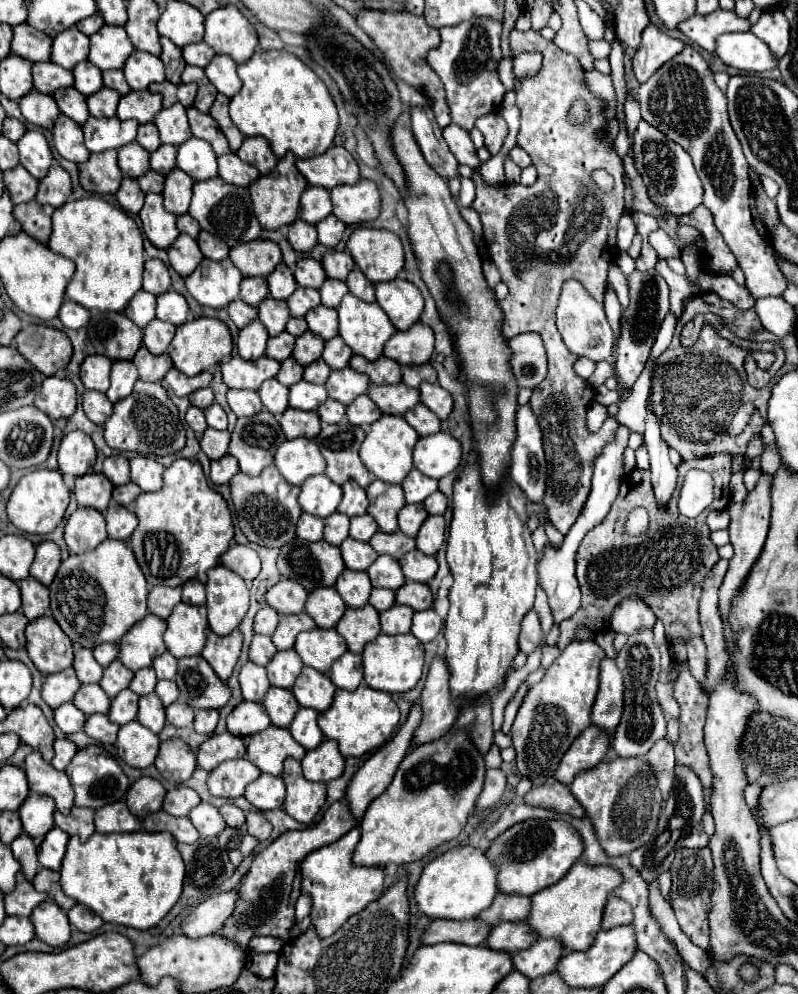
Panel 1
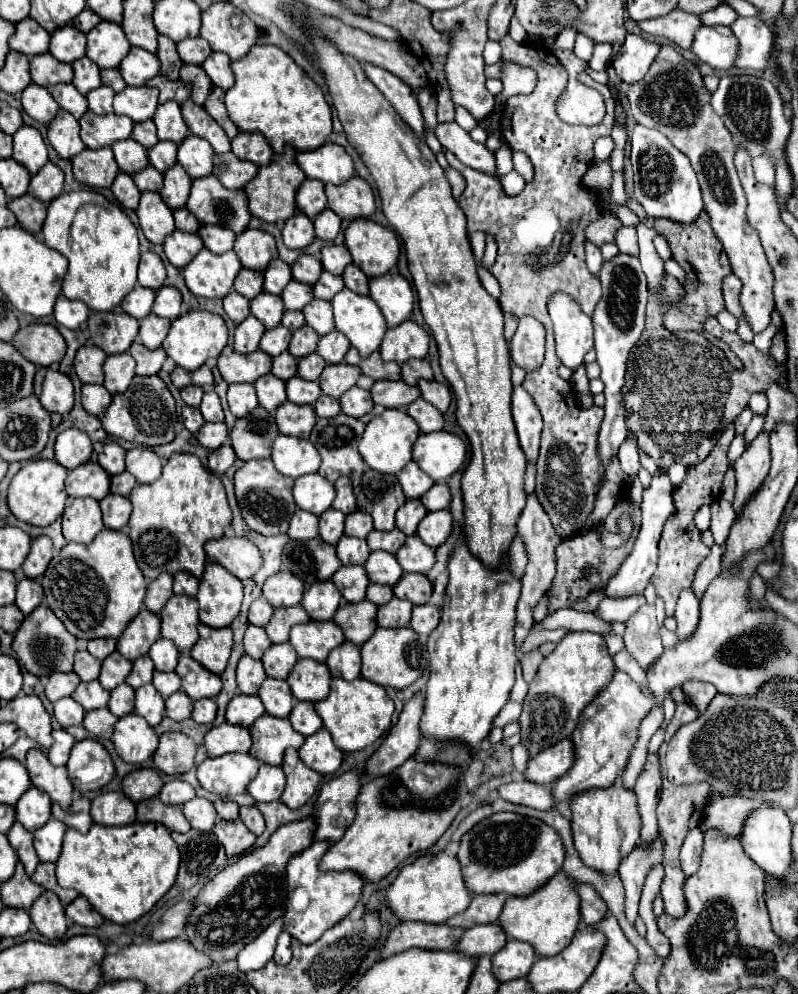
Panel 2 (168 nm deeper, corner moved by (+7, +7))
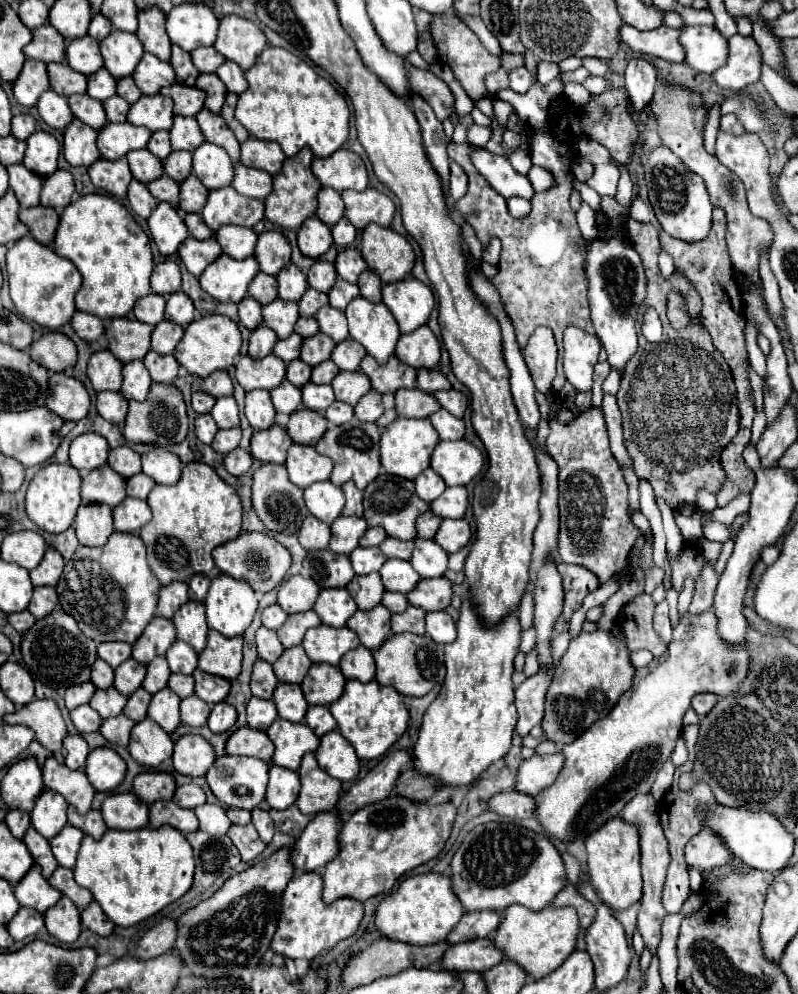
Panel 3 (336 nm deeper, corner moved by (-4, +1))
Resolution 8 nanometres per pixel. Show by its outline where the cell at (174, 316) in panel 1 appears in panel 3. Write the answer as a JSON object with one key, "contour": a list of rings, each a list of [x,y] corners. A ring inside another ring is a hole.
{"contour":[[[185,292],[171,294],[167,300],[167,308],[165,308],[165,320],[177,322],[179,326],[187,326],[193,322],[193,318],[195,318],[193,300]]]}

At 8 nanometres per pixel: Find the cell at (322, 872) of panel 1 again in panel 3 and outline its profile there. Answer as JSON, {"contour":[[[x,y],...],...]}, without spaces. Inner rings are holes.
{"contour":[[[297,874],[291,878],[281,900],[281,918],[273,934],[273,942],[269,946],[273,954],[281,954],[283,958],[291,960],[313,960],[323,950],[333,948],[337,942],[357,932],[359,922],[363,918],[363,904],[351,898],[339,898],[333,904],[325,904],[321,900],[321,882],[323,880],[319,874]]]}

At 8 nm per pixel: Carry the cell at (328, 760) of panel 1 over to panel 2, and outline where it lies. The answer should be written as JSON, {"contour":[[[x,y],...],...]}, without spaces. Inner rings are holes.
{"contour":[[[320,728],[316,734],[308,736],[298,754],[308,768],[320,774],[334,774],[342,764],[342,752],[334,746],[332,736],[326,732],[326,728]]]}

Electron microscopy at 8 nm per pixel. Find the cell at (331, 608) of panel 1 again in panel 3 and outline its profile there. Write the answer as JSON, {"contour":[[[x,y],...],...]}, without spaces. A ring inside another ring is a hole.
{"contour":[[[327,588],[327,590],[321,590],[313,610],[317,612],[323,624],[341,628],[355,614],[357,606],[345,588]]]}

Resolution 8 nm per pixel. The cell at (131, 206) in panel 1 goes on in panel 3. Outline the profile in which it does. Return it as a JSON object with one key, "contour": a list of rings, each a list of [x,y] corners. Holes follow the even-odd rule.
{"contour":[[[131,180],[127,198],[129,198],[129,204],[131,204],[133,212],[139,214],[139,216],[145,218],[145,220],[151,216],[151,212],[153,212],[153,210],[157,208],[157,204],[159,204],[159,202],[149,194],[147,186],[141,184],[141,182],[137,182],[137,180]]]}

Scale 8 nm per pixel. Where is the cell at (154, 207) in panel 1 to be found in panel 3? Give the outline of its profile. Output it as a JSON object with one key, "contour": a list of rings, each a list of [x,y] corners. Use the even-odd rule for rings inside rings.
{"contour":[[[159,202],[159,206],[149,216],[149,230],[163,256],[175,254],[179,244],[189,236],[185,222],[167,202]]]}

